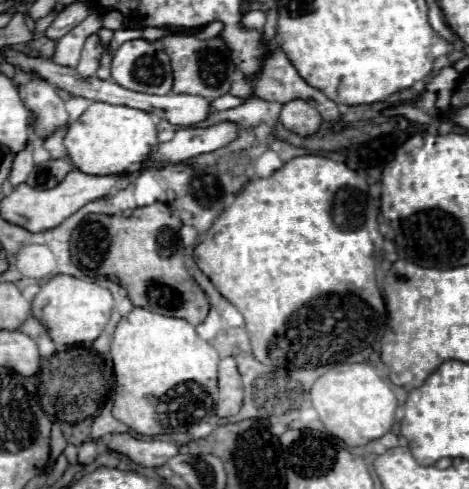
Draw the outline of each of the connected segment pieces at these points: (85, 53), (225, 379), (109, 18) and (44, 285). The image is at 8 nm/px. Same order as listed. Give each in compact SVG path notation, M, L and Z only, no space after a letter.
M90 35L84 49L82 49L82 57L80 57L80 63L76 67L76 71L84 77L90 77L96 73L98 69L98 63L100 63L100 57L102 57L102 45L98 43L98 37L96 35Z
M226 357L220 361L218 367L218 389L220 389L220 399L218 399L218 417L230 417L236 415L242 407L242 379L236 369L236 361L232 357Z
M108 11L108 13L104 13L104 23L102 25L106 29L120 31L120 29L124 29L124 17L118 11Z
M63 273L56 274L50 280L34 280L31 283L25 279L20 280L20 291L26 296L32 296L32 315L36 319L40 319L40 323L44 323L44 327L48 329L50 337L54 343L58 345L76 345L76 343L92 343L100 337L102 329L106 327L108 319L110 319L110 311L112 311L112 295L106 287L100 287L96 283L88 283L82 279L76 279L72 275Z

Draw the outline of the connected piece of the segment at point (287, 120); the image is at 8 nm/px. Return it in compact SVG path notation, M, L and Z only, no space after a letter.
M288 101L280 113L280 123L296 135L314 135L322 125L322 115L306 101Z

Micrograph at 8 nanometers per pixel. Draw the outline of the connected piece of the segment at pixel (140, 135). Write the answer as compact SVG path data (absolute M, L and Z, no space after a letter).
M92 103L76 121L68 125L64 145L76 169L88 175L116 175L142 163L158 145L158 129L150 113L126 105Z

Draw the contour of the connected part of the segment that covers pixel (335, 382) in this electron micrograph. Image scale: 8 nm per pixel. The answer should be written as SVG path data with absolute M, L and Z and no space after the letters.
M368 363L332 365L310 389L310 401L318 411L324 427L342 439L348 447L366 445L386 435L394 425L396 395L386 379L382 379Z

